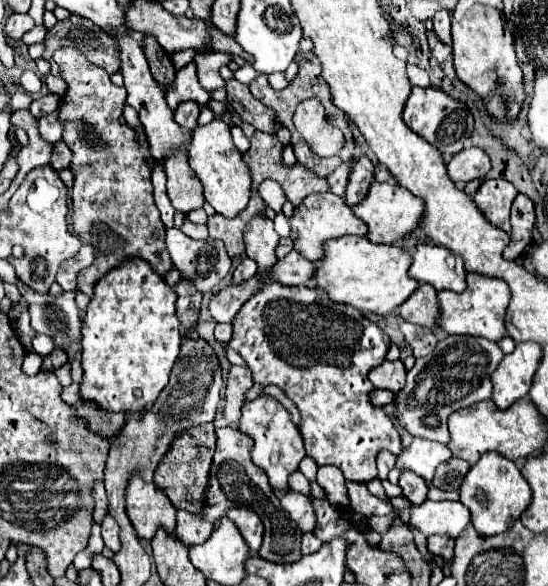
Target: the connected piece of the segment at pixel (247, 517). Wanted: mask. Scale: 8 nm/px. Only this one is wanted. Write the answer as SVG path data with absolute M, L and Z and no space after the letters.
M234 508L226 516L238 526L242 538L250 546L250 552L256 554L262 544L262 534L264 534L264 524L262 524L260 516L246 508Z

